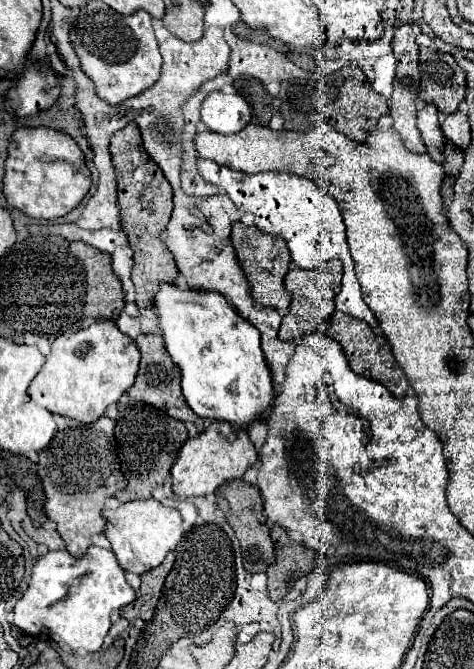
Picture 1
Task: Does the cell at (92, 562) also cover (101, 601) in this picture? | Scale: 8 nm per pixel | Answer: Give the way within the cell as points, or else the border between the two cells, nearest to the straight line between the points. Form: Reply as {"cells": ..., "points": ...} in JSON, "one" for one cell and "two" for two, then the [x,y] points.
{"cells":"one","points":[[102,583]]}

